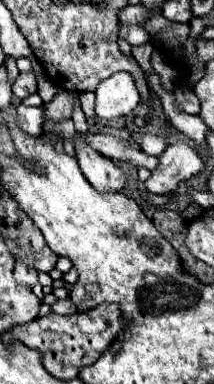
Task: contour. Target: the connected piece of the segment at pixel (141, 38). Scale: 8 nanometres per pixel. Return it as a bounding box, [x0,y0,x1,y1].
[120,25,150,47]

